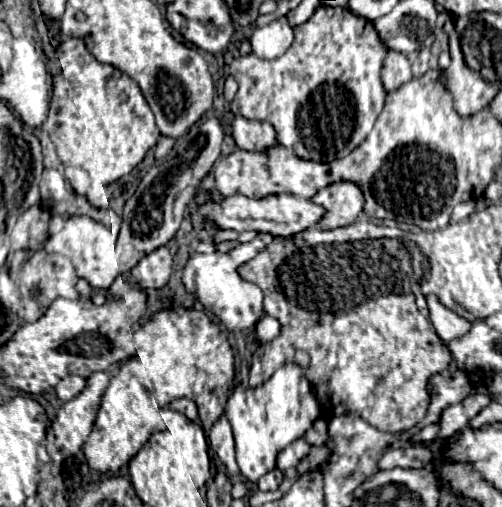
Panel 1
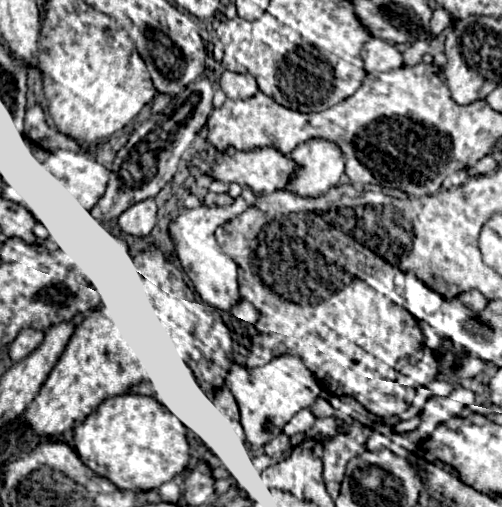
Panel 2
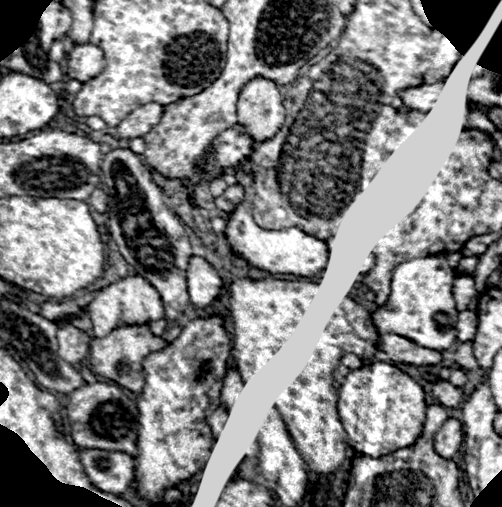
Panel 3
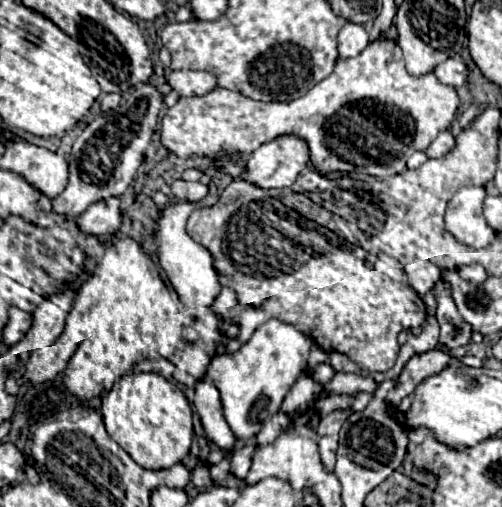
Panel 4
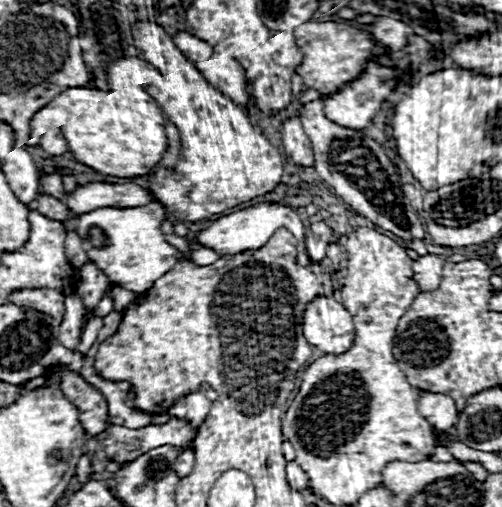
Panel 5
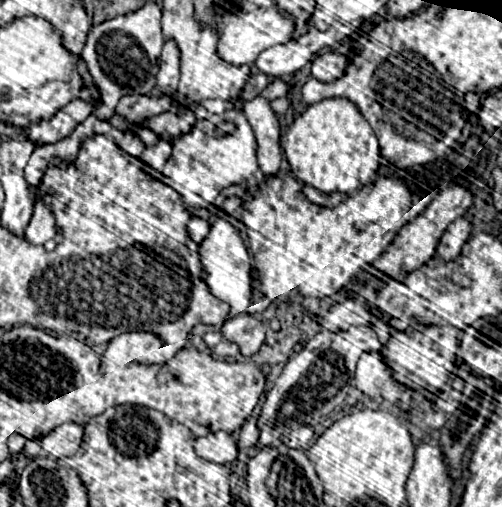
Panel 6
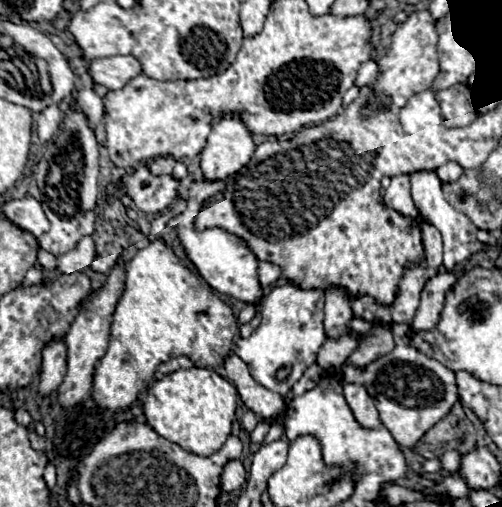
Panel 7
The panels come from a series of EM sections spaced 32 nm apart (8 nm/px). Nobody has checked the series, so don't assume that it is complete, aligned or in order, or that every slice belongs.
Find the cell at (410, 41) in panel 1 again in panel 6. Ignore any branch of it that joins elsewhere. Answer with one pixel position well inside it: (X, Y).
(52, 489)

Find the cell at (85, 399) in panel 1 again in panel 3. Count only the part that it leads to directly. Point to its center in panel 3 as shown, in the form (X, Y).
(283, 466)

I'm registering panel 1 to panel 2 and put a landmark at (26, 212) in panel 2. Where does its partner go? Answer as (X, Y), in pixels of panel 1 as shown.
(70, 267)

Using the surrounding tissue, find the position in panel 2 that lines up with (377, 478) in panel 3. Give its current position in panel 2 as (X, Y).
(61, 473)

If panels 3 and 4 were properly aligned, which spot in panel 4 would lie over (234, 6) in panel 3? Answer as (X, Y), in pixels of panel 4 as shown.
(351, 66)

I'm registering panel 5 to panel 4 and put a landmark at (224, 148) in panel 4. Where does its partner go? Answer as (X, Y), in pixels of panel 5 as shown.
(354, 285)

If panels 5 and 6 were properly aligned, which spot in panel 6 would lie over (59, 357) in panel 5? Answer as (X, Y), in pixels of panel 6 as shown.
(106, 94)

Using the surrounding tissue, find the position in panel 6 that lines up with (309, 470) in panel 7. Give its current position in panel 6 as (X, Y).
(243, 30)

